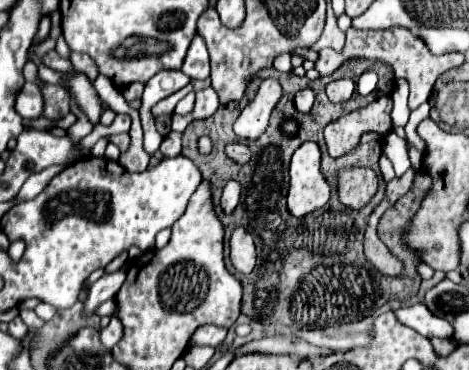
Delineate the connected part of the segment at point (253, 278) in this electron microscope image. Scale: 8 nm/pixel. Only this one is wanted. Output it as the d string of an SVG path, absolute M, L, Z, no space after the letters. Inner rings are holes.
M371 60L351 62L347 66L341 66L331 76L323 76L313 82L307 78L289 74L289 72L277 72L275 68L265 68L251 78L251 82L247 84L245 96L241 100L221 106L209 118L191 122L187 130L183 132L181 154L189 158L201 170L203 180L207 178L207 182L211 182L213 200L221 196L221 190L227 178L237 178L243 186L241 202L235 208L235 212L231 216L225 216L221 210L217 210L217 216L221 220L231 220L229 226L243 224L251 232L255 232L253 236L255 236L255 246L257 246L257 266L251 274L241 276L241 284L243 284L243 314L247 314L249 318L261 324L277 322L277 324L291 326L295 330L315 330L315 328L325 328L325 326L335 326L335 324L347 324L347 322L355 322L355 320L363 320L371 316L377 308L381 308L385 302L393 298L407 300L415 296L419 290L421 278L415 270L417 260L409 262L409 270L403 270L397 278L389 278L389 276L383 276L379 270L375 270L375 266L371 266L371 262L363 254L363 232L367 228L367 218L373 212L373 208L383 200L383 194L385 194L385 182L379 172L379 156L381 156L383 138L373 132L365 134L361 137L357 148L341 158L331 158L323 142L323 128L329 122L333 122L337 116L343 116L359 108L357 92L347 102L341 102L341 104L329 102L325 96L325 84L335 78L353 78L357 82L357 76L365 70L375 70L379 74L379 84L395 84L395 76L389 64L371 62ZM265 78L277 78L279 84L283 86L283 96L271 114L265 134L261 134L257 140L243 140L243 144L251 148L251 160L249 160L251 166L239 166L239 164L233 164L233 160L225 156L223 148L227 146L227 142L241 142L241 138L237 138L233 132L229 132L231 134L229 138L227 134L221 134L221 118L227 118L223 120L225 124L233 124L237 120L237 114L255 98L259 84ZM301 88L313 88L317 94L311 114L301 114L293 106L293 96ZM285 118L293 118L299 122L297 136L285 136L279 130ZM203 134L211 136L211 140L215 142L215 148L209 156L203 156L197 152L197 138ZM305 140L313 140L321 148L321 172L327 184L331 186L331 198L323 208L315 210L313 214L295 218L287 210L289 160L291 160L291 148L299 148ZM343 166L371 166L379 174L377 194L371 198L367 206L363 206L363 210L347 210L345 206L339 206L337 190L335 190L335 170Z

